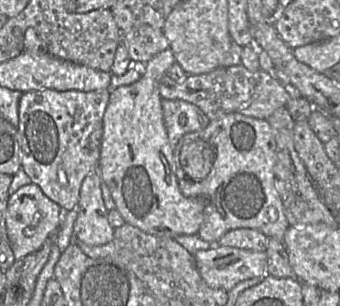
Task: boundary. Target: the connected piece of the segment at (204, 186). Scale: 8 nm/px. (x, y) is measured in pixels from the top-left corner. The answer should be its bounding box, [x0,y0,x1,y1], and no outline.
[174,113,290,245]

